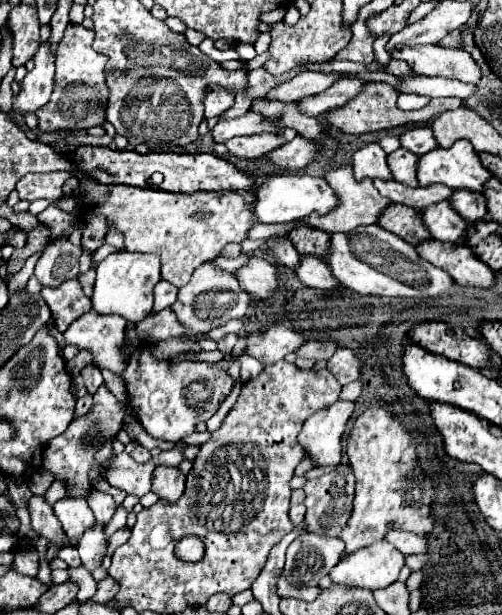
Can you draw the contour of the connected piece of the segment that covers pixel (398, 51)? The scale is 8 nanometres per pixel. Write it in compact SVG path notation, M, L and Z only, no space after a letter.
M399 46L391 50L395 60L407 62L415 74L423 76L445 76L461 82L477 84L481 70L465 50L443 48L443 46Z

